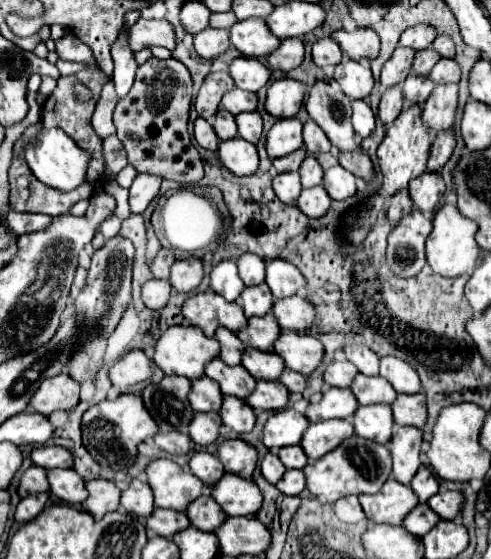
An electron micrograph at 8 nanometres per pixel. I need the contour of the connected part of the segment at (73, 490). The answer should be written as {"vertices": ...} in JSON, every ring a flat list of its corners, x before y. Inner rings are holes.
{"vertices":[[50,469,48,471,50,491,70,505,78,505,88,497,84,479,74,469]]}

